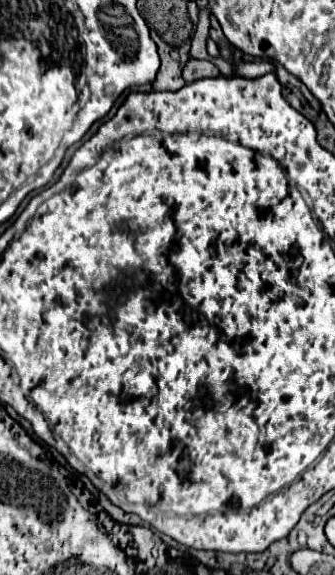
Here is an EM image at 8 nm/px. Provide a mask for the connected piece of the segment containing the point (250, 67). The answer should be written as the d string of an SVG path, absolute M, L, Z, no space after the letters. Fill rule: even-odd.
M241 62L241 64L237 64L235 76L257 78L257 76L267 74L267 72L273 72L273 66L269 62Z

